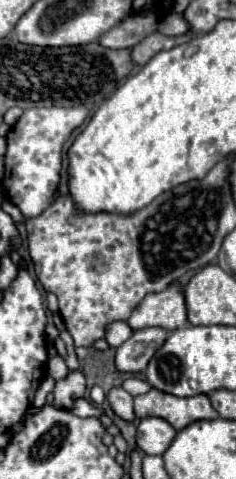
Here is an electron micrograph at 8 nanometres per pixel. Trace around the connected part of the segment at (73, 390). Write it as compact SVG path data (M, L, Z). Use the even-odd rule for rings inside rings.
M70 372L64 380L58 380L56 382L56 388L54 388L54 402L52 406L54 408L66 408L70 410L72 404L82 398L86 392L86 378L82 376L82 372Z

